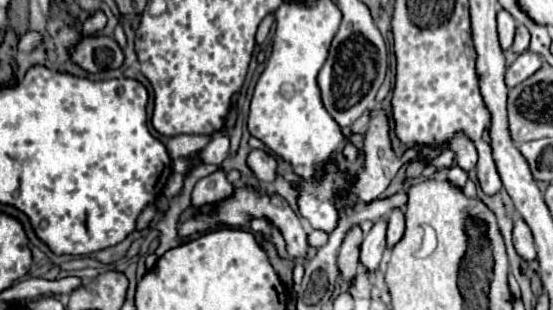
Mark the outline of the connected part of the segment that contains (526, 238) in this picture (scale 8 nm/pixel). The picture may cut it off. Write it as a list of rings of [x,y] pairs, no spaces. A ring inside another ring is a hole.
[[[516,217],[512,235],[514,235],[514,247],[516,247],[518,255],[520,255],[524,261],[532,261],[532,259],[536,259],[534,237],[532,237],[532,231],[530,231],[530,227],[526,225],[526,221],[524,221],[522,217]]]

